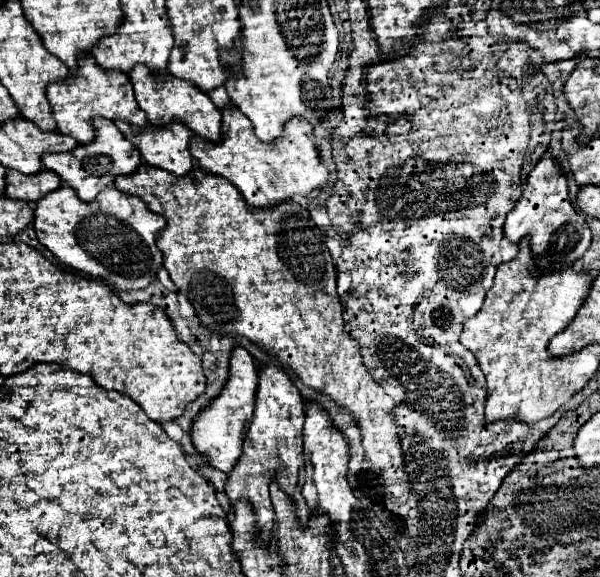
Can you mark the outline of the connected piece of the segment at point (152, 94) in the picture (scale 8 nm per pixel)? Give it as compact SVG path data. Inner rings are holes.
M143 63L135 65L131 69L129 81L135 89L135 99L137 99L139 107L145 111L147 121L151 125L167 125L169 121L179 119L199 137L219 143L219 139L221 139L221 111L213 105L213 101L203 91L199 91L199 87L195 87L193 83L187 83L183 79L175 79L169 71L155 73L155 71L147 69Z

